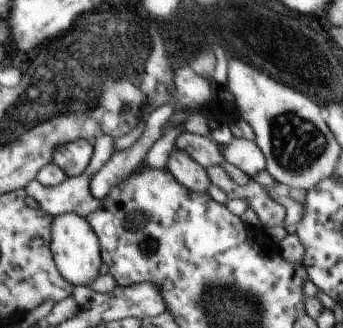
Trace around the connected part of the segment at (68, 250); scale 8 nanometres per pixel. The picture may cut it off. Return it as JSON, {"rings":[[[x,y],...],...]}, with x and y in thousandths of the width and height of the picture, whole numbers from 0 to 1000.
{"rings":[[[219,646],[169,655],[152,680],[152,765],[172,826],[213,866],[262,866],[289,838],[303,802],[297,747],[286,710],[265,692],[262,674]]]}

